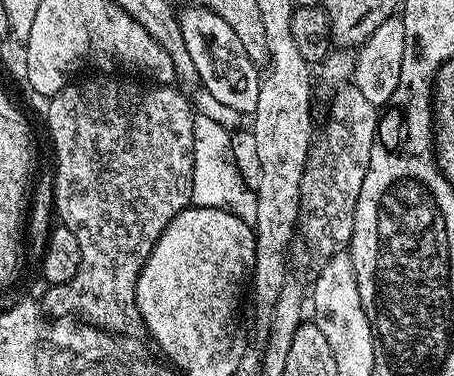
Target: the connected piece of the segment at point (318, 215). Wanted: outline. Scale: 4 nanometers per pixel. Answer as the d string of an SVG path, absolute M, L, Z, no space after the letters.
M346 84L341 93L333 101L329 109L329 122L325 130L312 142L309 151L309 162L305 164L305 174L301 180L301 216L299 233L305 236L305 245L320 259L334 257L348 246L353 234L353 216L355 203L359 199L359 191L363 187L363 175L367 175L367 167L371 163L371 147L377 134L378 106L367 103L363 91Z

